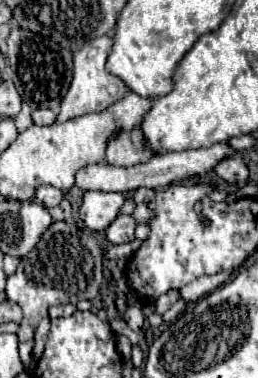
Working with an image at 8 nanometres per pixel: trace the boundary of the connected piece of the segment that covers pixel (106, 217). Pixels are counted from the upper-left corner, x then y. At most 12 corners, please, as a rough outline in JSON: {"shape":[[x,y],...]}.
{"shape":[[86,191],[80,217],[104,231],[118,217],[122,193]]}

